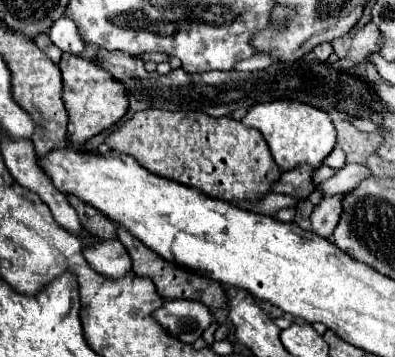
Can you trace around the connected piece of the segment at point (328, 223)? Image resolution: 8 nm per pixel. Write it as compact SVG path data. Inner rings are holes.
M336 194L336 196L326 196L312 212L312 230L322 236L330 238L342 212L342 200L346 194Z

